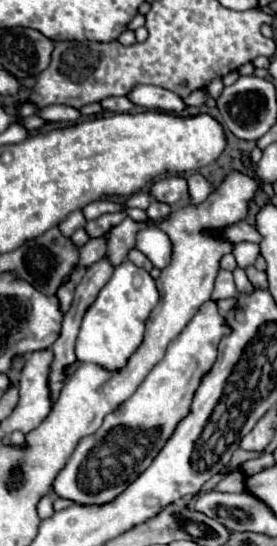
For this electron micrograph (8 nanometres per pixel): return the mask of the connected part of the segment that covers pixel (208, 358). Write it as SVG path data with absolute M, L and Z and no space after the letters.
M206 301L202 305L202 309L194 315L194 319L178 335L178 339L174 339L170 343L166 357L148 373L148 377L138 387L138 391L122 407L118 407L118 411L106 415L102 427L96 433L88 435L86 439L82 439L78 443L74 455L68 459L66 467L54 479L56 497L68 499L76 505L106 505L106 503L114 501L142 471L146 471L146 467L154 461L158 451L164 447L164 443L172 435L176 423L190 411L192 395L194 395L202 375L212 367L212 363L216 359L218 339L222 339L222 335L226 335L226 331L230 331L230 329L222 323L222 315L220 315L216 303Z

